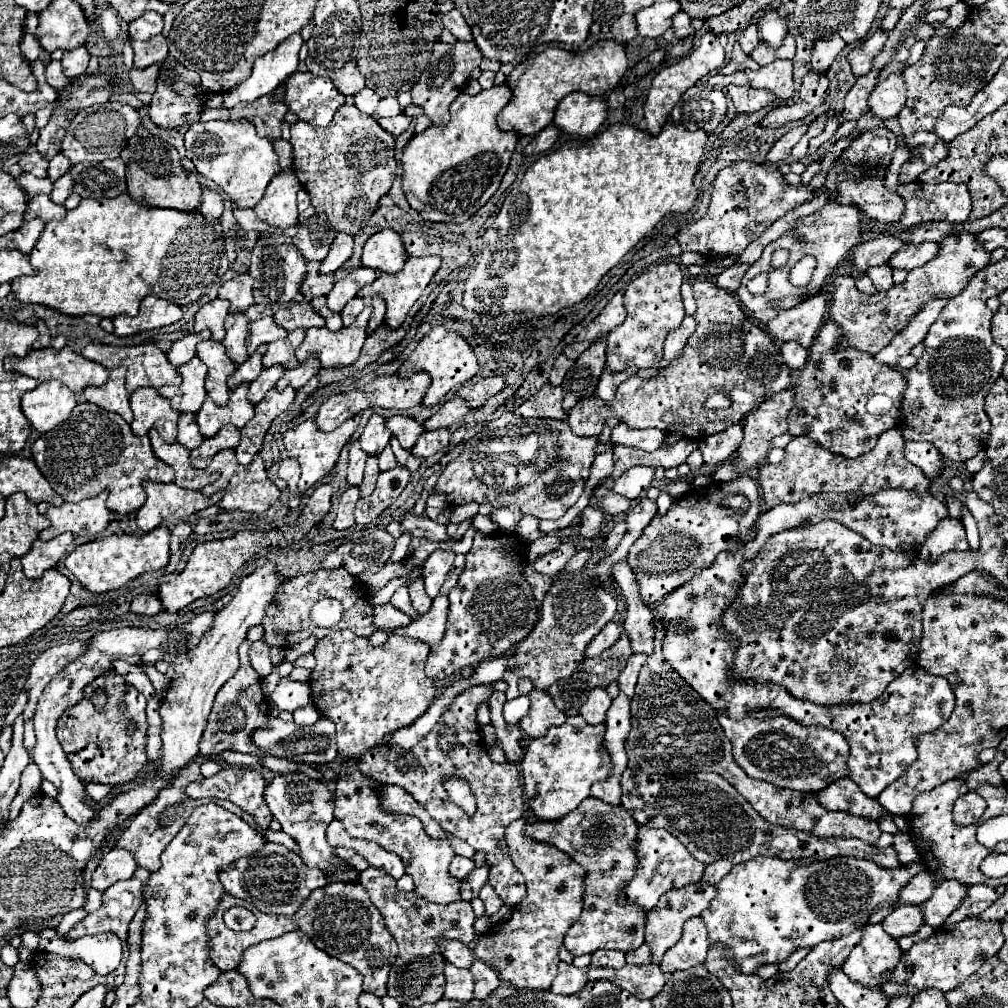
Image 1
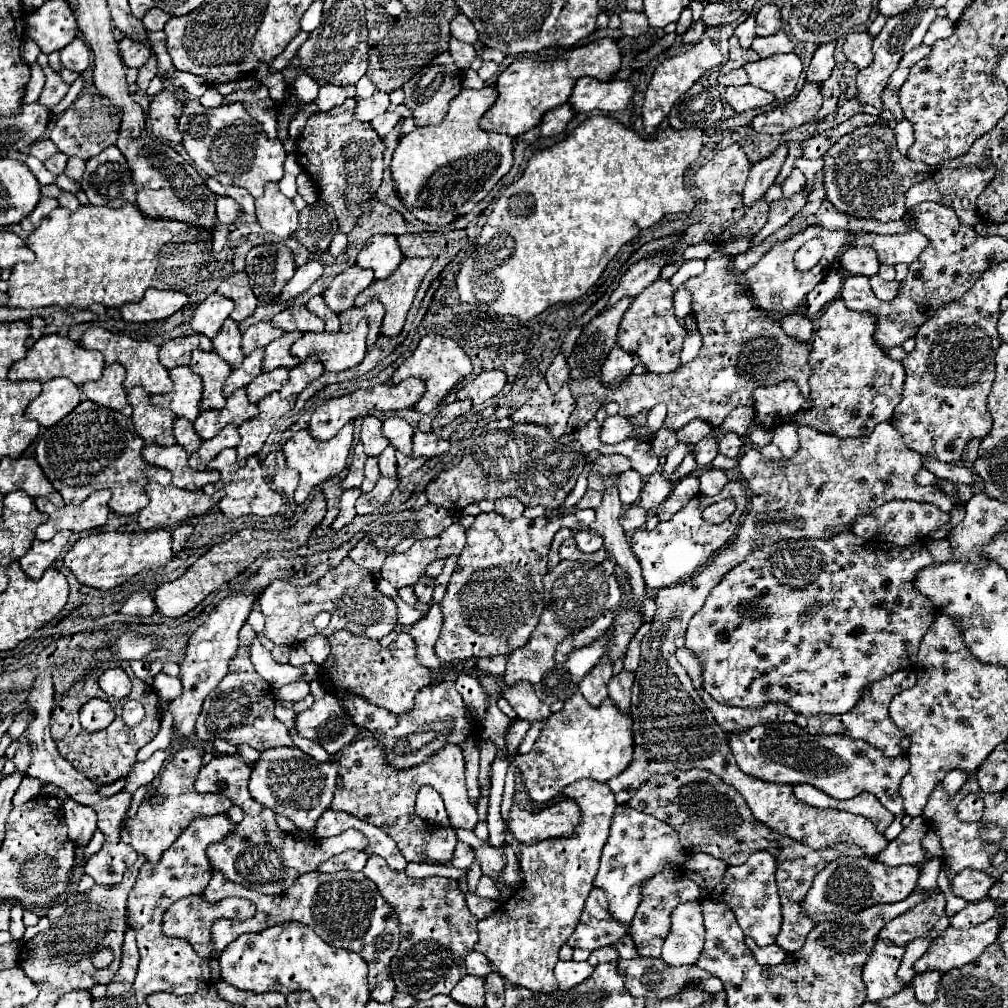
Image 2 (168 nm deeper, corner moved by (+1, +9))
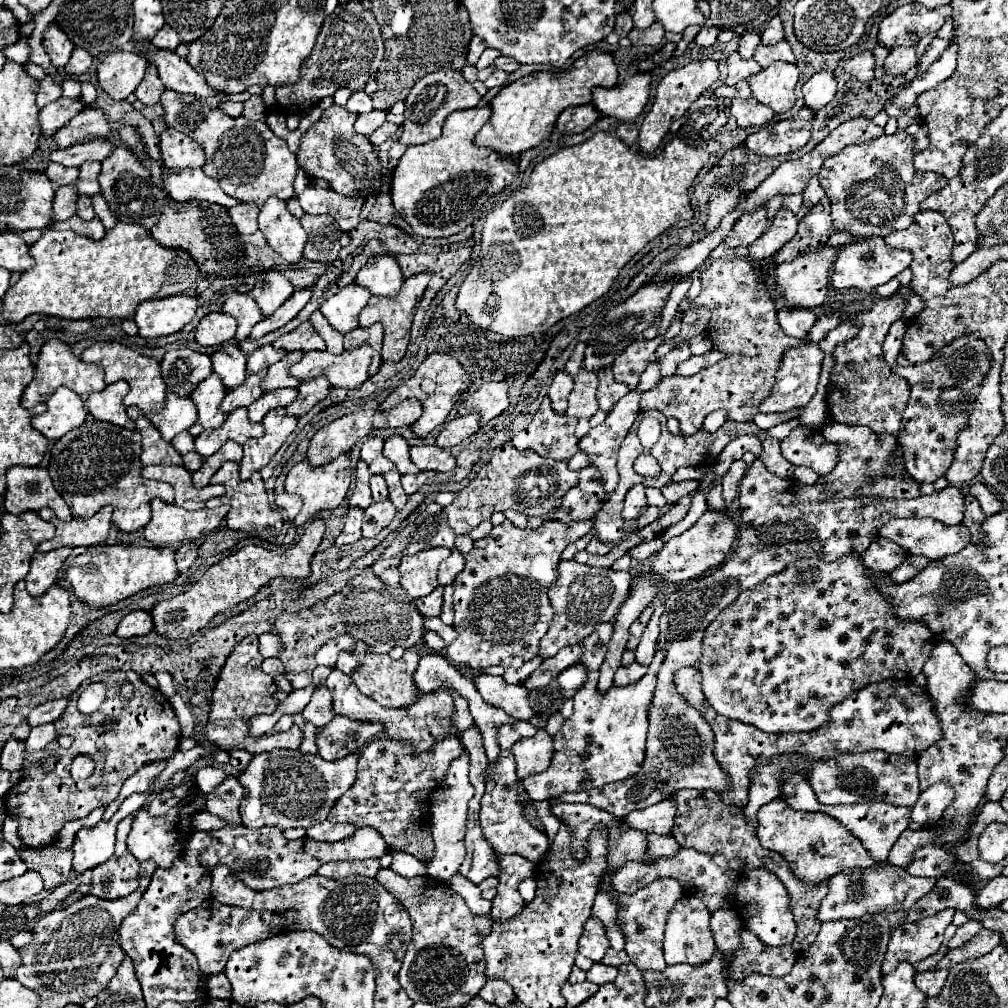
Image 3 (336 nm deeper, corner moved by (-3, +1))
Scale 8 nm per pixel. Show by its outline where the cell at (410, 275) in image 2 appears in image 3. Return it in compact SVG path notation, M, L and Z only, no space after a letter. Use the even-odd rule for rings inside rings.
M420 272L414 274L412 278L404 280L402 290L398 292L396 298L384 298L384 296L372 296L368 300L368 304L364 306L364 310L360 312L360 326L368 328L374 322L380 322L384 326L384 342L382 342L382 362L400 362L406 354L406 346L410 340L410 326L412 326L412 318L416 312L416 304L422 300L422 294L426 290L430 276L428 272Z

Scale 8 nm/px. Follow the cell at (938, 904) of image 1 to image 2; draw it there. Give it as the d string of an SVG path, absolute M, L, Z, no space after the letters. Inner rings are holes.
M964 868L962 872L958 872L950 886L952 886L952 894L954 896L960 896L964 898L966 902L978 902L982 898L986 898L986 892L992 888L996 880L986 876L984 872L978 872L978 870L970 870L970 868Z

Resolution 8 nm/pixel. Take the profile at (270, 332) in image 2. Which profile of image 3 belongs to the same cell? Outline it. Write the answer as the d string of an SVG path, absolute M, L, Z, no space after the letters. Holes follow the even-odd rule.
M262 346L258 350L254 350L248 356L248 364L246 364L246 372L248 374L256 374L264 368L270 368L272 364L276 364L286 352L284 350L276 350L274 346Z

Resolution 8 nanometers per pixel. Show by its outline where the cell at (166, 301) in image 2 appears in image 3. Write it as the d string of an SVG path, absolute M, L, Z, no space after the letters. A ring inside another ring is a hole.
M178 294L162 300L148 300L136 308L134 322L142 338L160 338L180 332L196 314L198 300Z

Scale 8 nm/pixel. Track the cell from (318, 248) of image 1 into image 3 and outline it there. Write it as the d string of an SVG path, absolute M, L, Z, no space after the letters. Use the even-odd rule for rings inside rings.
M306 214L300 218L300 222L308 232L304 258L324 264L334 262L340 252L340 236L342 236L342 230L336 224L336 220L332 220L332 216L328 214L320 216Z

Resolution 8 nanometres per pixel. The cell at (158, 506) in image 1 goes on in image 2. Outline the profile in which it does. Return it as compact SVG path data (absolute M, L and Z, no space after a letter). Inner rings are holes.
M156 482L146 484L146 494L150 502L138 512L138 524L142 530L172 528L186 518L200 516L212 508L222 498L222 492L216 492L214 498L206 496L202 490L186 492L172 484L162 486Z

